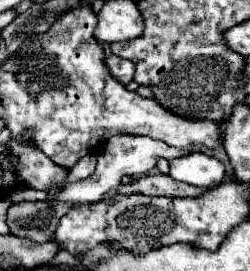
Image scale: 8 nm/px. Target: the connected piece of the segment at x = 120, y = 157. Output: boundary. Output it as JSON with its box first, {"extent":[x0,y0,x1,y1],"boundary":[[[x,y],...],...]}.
{"extent":[56,137,206,207],"boundary":[[[112,137],[112,141],[108,141],[108,145],[104,145],[102,155],[98,155],[98,167],[96,167],[96,171],[88,179],[82,179],[82,181],[76,181],[76,183],[68,185],[60,195],[56,195],[56,199],[70,201],[74,207],[84,205],[84,203],[96,203],[98,199],[104,197],[104,193],[108,193],[110,189],[114,189],[116,185],[120,185],[124,175],[142,177],[150,169],[156,167],[156,163],[158,163],[160,157],[164,157],[164,159],[170,161],[170,159],[176,159],[176,157],[198,153],[198,151],[206,153],[206,149],[200,147],[200,145],[178,149],[178,147],[170,147],[164,141],[156,141],[156,139],[150,139],[150,137]]]}

